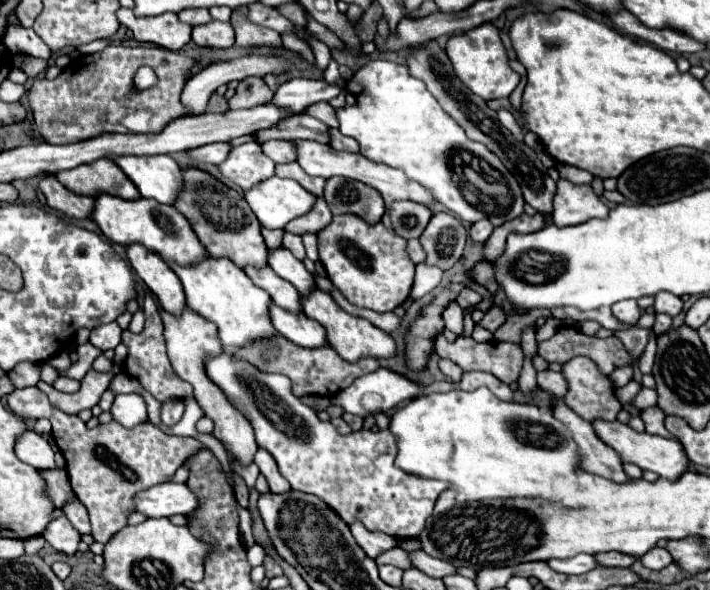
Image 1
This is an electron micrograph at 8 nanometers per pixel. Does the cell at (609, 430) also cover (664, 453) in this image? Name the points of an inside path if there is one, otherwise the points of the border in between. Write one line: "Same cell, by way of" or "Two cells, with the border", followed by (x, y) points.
Same cell, by way of (637, 446)

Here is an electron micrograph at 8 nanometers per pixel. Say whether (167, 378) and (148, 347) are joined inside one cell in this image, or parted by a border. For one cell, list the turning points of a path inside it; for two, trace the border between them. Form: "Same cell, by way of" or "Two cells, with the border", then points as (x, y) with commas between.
Same cell, by way of (162, 361)

